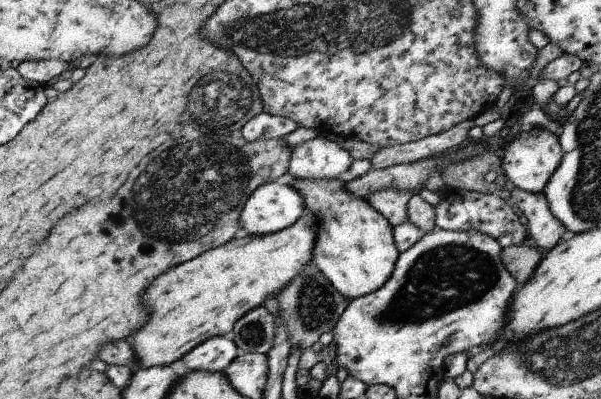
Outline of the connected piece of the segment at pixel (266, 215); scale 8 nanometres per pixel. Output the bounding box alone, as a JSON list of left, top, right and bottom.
[239,183,304,237]

